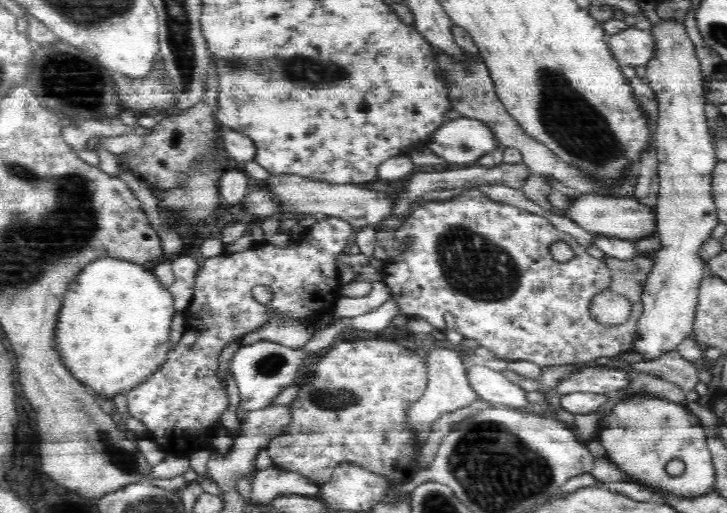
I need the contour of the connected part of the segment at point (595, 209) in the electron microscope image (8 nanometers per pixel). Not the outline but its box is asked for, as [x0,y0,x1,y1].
[564,193,656,242]

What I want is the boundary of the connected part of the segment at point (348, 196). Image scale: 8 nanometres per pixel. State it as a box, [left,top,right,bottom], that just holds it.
[268,174,394,229]

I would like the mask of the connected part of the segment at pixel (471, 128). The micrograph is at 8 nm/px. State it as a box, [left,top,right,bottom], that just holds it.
[426,117,502,164]

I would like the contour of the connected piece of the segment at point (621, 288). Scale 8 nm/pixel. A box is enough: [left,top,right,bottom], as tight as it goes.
[603,254,654,303]

